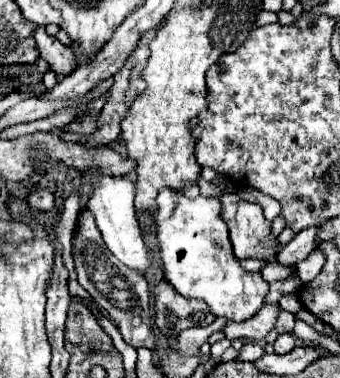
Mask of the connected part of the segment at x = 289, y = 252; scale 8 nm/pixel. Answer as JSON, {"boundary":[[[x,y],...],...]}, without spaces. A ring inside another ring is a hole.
{"boundary":[[[306,228],[302,232],[298,232],[296,238],[290,244],[286,244],[284,248],[280,248],[280,252],[276,256],[276,262],[280,266],[288,268],[288,266],[294,266],[294,264],[306,260],[308,254],[316,248],[316,244],[314,244],[316,232],[318,232],[316,228]]]}

